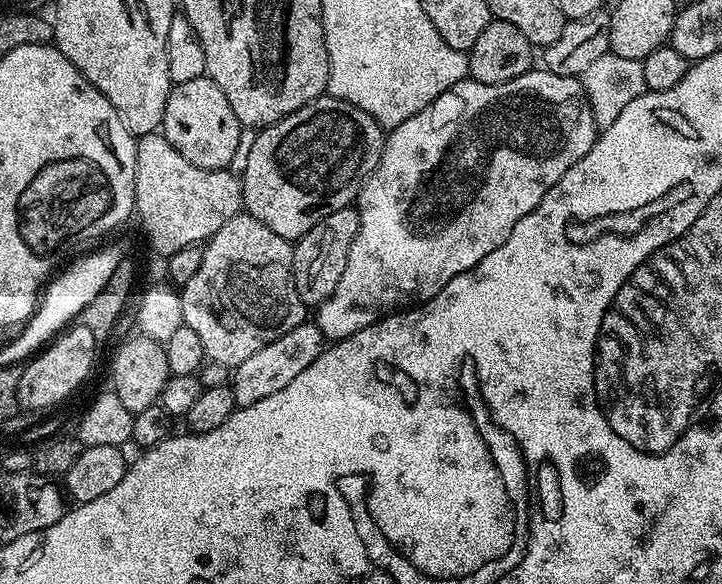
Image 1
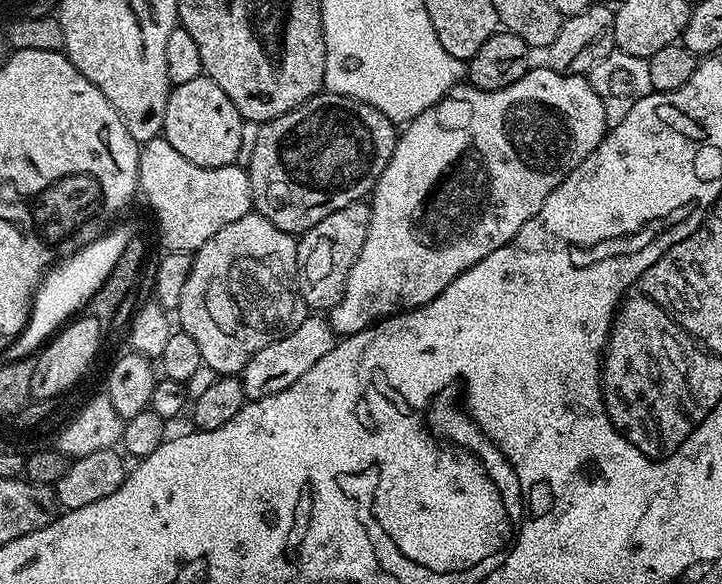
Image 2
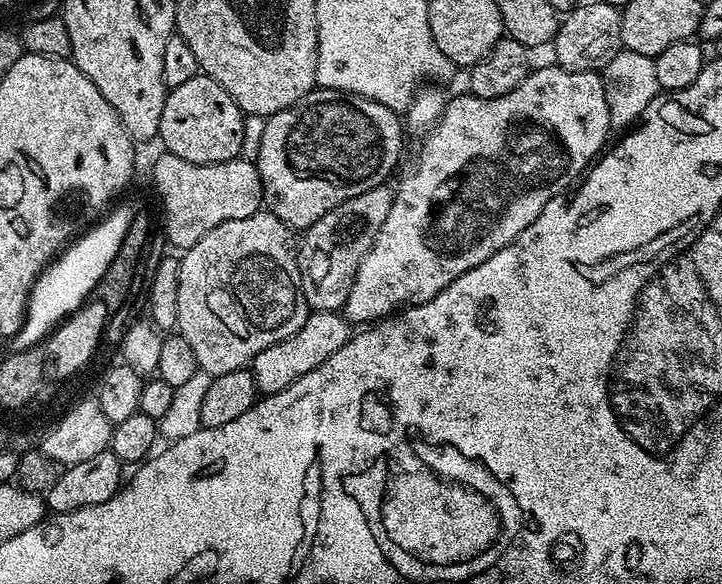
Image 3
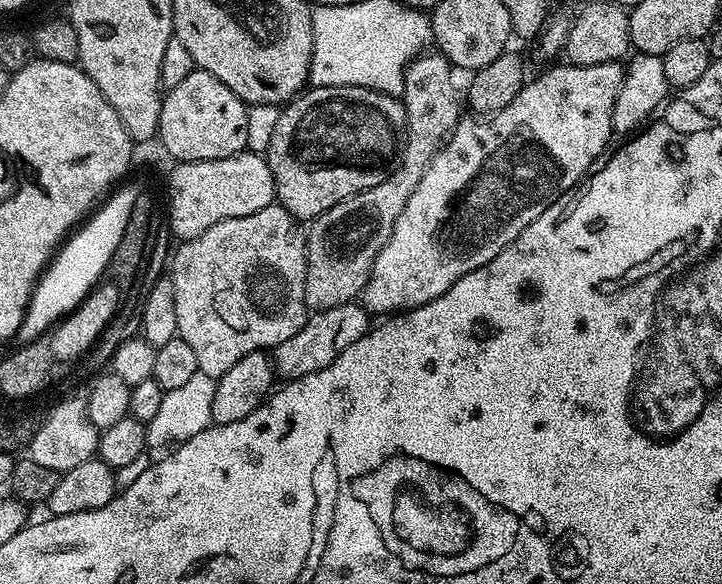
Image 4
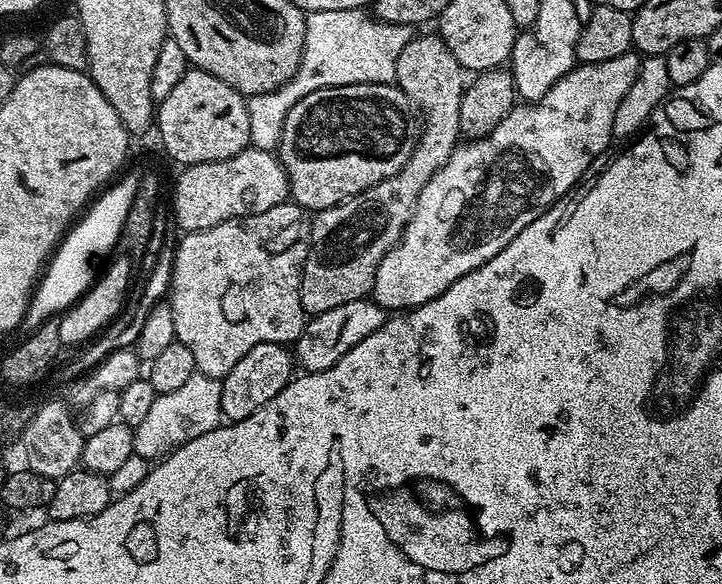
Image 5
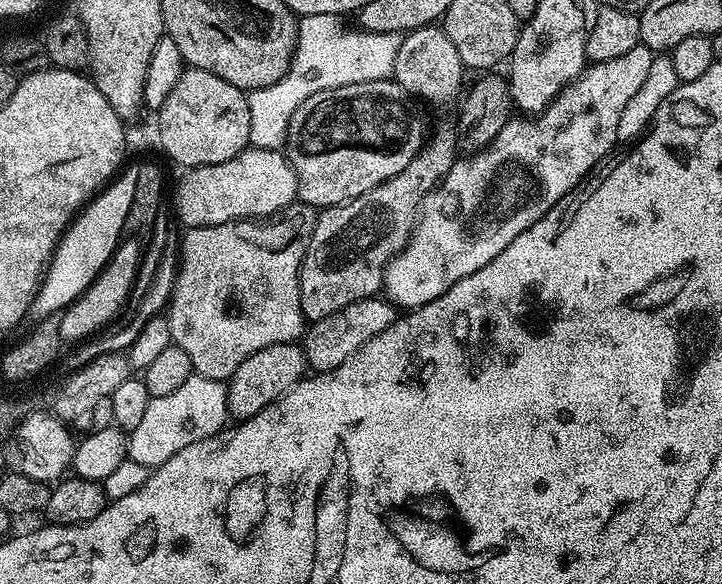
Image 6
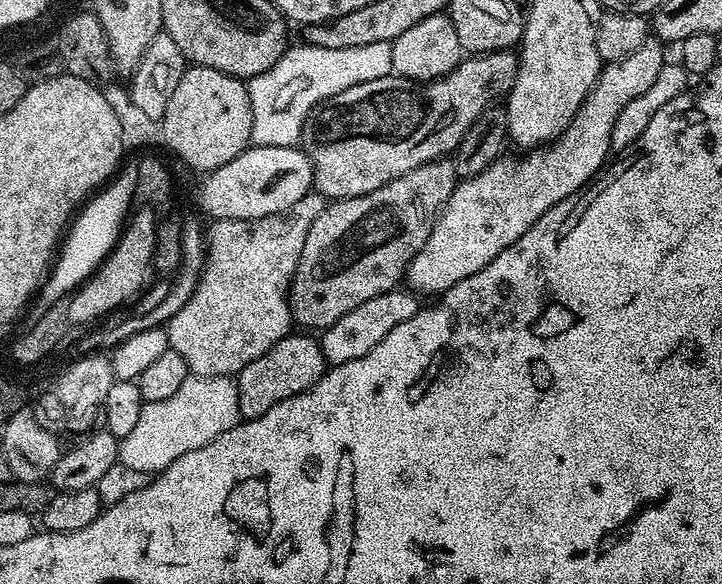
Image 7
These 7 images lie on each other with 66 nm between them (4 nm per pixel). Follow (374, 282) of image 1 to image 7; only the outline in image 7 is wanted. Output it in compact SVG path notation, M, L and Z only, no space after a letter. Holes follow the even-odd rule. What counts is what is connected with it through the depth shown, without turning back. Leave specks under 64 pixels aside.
M649 38L646 42L642 42L642 46L638 46L638 50L634 50L634 54L607 61L600 69L596 85L590 89L572 121L547 147L537 146L525 151L517 160L508 156L509 154L501 155L499 160L486 166L482 174L461 179L441 208L440 215L436 217L436 225L432 228L430 238L426 238L426 246L422 246L422 250L418 250L418 254L409 262L406 273L407 287L416 294L421 294L420 292L442 294L450 290L450 286L482 270L495 256L502 254L502 250L518 242L518 238L522 238L522 234L526 234L526 230L530 230L530 226L534 226L534 222L538 222L538 218L542 218L546 210L555 208L558 202L575 197L577 195L575 192L603 166L604 159L607 158L608 152L610 153L614 122L618 122L622 106L634 102L638 94L646 94L646 90L654 86L658 70L662 70L662 66L666 63L664 48L665 45L661 41Z

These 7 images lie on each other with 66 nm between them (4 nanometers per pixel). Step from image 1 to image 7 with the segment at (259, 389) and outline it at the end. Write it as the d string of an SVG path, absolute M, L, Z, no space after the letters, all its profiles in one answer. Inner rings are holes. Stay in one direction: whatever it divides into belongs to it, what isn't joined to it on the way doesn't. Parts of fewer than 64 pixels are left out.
M393 290L386 294L378 294L378 298L370 298L370 302L362 302L362 306L354 306L350 314L342 314L338 322L334 322L328 328L319 333L320 349L325 361L329 365L335 366L342 362L354 362L354 358L362 358L362 354L370 354L394 326L406 322L406 318L414 318L414 314L419 312L422 304L416 300L417 297L411 291Z

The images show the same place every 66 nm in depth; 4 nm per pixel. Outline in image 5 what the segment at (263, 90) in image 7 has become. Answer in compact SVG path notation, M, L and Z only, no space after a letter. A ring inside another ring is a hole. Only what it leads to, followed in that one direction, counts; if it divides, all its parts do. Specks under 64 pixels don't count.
M365 9L322 10L305 15L304 49L296 73L278 90L247 97L250 114L250 145L272 152L280 147L282 126L298 101L314 90L347 84L390 84L396 79L398 54L413 38L413 29L387 24L373 18Z

